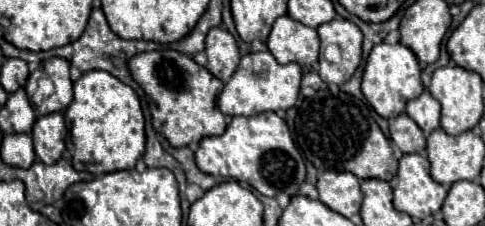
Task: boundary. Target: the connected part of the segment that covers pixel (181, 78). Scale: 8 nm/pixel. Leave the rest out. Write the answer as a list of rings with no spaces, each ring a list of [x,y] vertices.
[[[171,48],[143,52],[129,60],[129,72],[151,100],[153,128],[163,134],[173,148],[189,146],[205,136],[223,134],[227,122],[217,108],[223,82],[217,80],[205,66],[199,66],[191,56]]]

